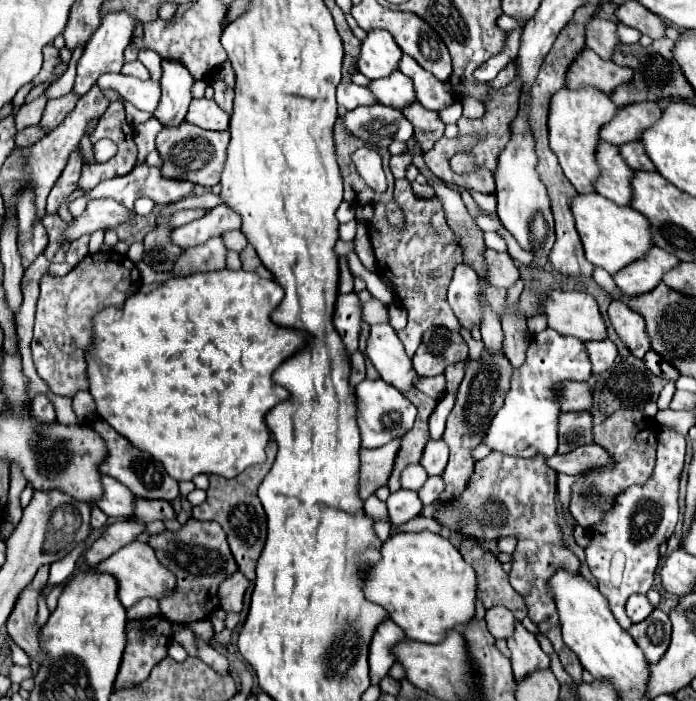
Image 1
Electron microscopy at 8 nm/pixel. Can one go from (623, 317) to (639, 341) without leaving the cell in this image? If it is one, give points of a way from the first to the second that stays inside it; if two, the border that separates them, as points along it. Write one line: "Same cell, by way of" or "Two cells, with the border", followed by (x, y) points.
Same cell, by way of (635, 327)

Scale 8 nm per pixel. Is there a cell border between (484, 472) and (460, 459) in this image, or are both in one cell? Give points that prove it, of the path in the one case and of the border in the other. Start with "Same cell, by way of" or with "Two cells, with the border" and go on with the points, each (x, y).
Two cells, with the border (439, 502), (450, 500), (452, 497), (464, 492), (473, 475), (476, 461)

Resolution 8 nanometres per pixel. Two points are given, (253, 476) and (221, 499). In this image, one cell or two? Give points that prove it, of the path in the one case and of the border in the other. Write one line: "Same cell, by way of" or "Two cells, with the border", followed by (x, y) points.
Same cell, by way of (240, 491)

